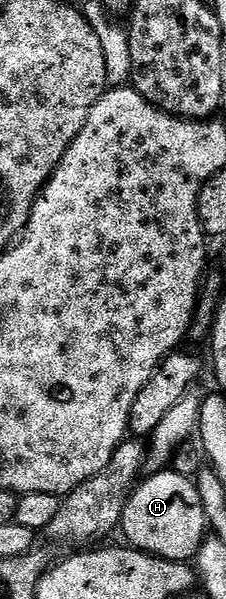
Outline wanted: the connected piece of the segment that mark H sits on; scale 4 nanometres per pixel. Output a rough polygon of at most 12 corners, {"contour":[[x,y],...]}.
{"contour":[[170,469],[131,492],[130,546],[194,560],[209,531],[198,486]]}

